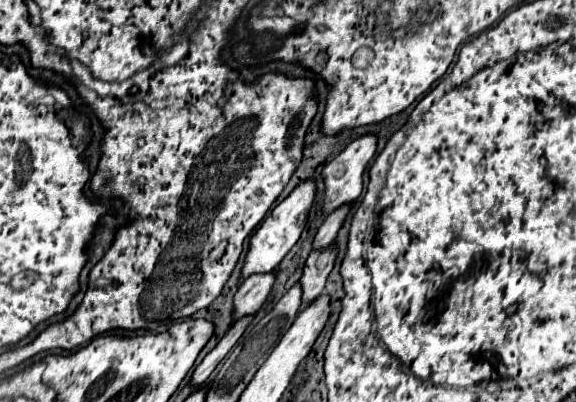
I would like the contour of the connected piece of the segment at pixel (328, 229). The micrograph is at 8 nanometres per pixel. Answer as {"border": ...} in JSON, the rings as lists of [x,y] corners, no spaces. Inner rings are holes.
{"border":[[[345,203],[341,207],[337,207],[337,211],[333,211],[333,213],[327,215],[327,219],[323,221],[323,225],[317,231],[313,247],[325,247],[325,245],[329,245],[337,237],[337,231],[341,229],[341,225],[343,225],[349,209],[351,209],[351,203]]]}

